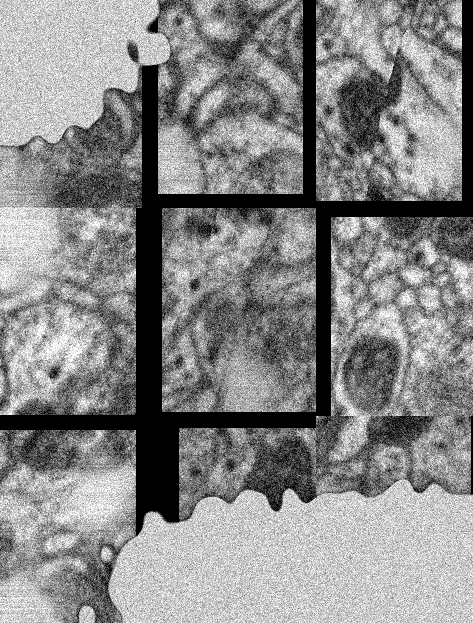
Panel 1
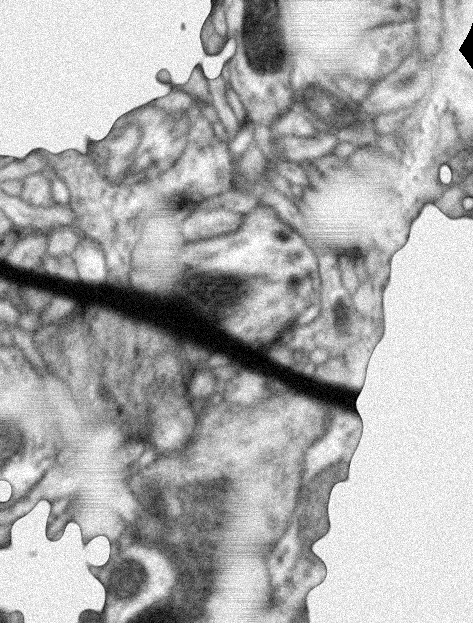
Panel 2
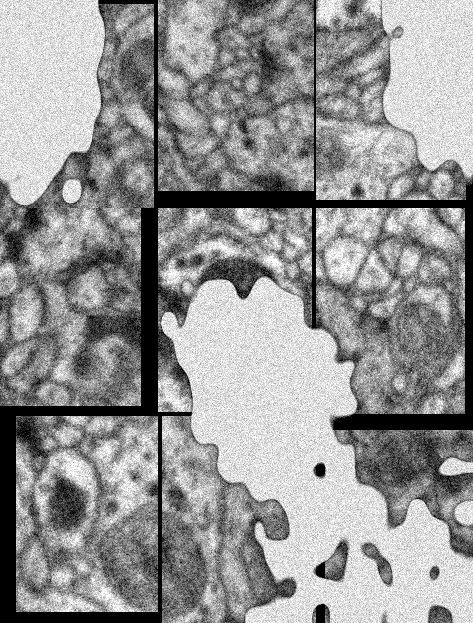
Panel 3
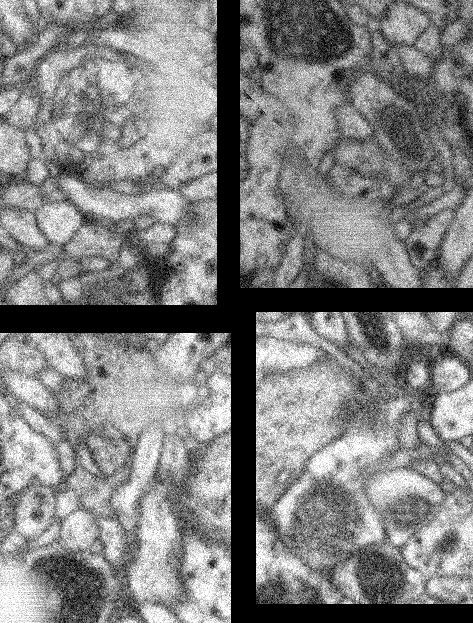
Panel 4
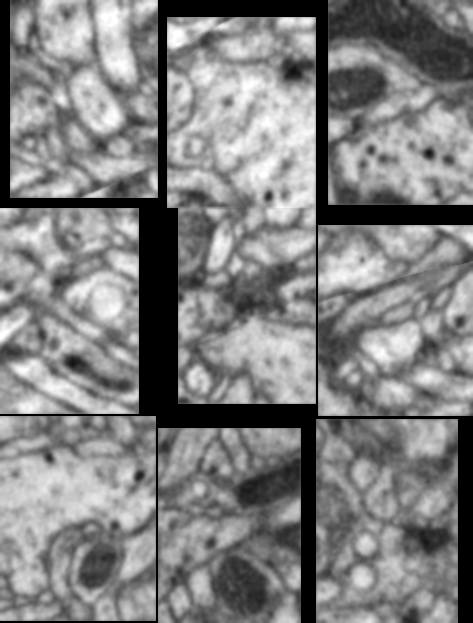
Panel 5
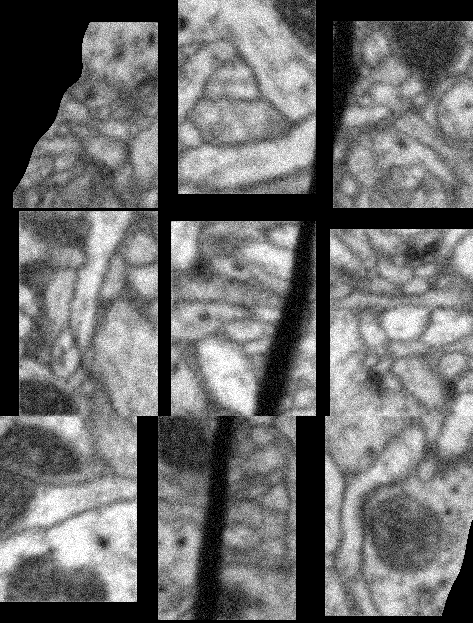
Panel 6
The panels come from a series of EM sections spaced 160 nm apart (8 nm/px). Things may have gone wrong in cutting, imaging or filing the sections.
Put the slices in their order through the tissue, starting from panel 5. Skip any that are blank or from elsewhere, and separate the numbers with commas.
5, 6, 4, 2, 3, 1

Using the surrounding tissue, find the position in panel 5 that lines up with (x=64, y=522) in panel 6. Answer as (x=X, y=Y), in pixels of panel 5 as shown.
(x=361, y=149)

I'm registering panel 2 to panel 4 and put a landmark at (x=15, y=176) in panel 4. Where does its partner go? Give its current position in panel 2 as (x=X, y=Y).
(x=38, y=201)

